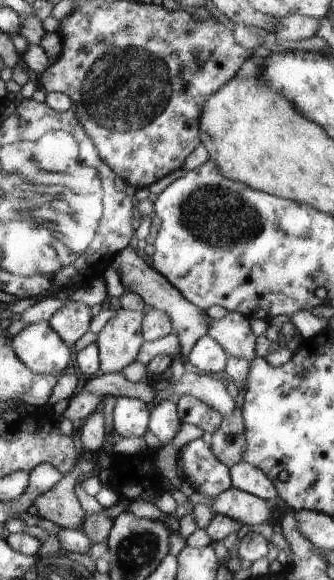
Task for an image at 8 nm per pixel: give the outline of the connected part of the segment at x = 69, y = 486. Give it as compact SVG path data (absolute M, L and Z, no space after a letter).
M95 457L77 460L73 469L52 490L46 491L35 500L38 516L58 526L80 530L86 520L86 512L76 493L76 480L80 478L80 474L99 469L102 465Z

